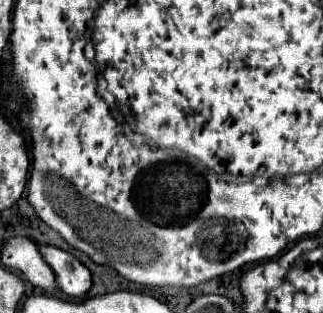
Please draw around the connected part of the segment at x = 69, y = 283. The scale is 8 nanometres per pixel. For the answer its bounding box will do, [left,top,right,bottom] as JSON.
[38,244,92,296]

